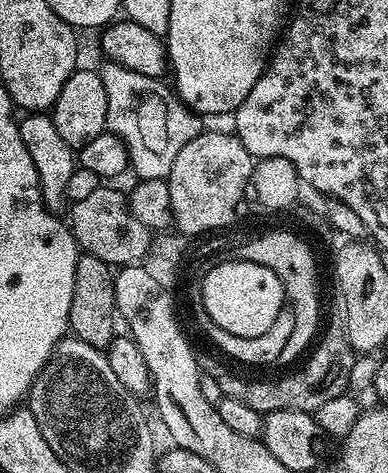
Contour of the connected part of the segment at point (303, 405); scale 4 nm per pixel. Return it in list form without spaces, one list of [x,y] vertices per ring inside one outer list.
[[[344,331],[329,332],[326,336],[325,334],[326,332],[316,341],[312,351],[304,357],[305,365],[290,376],[281,376],[278,380],[244,380],[243,377],[236,376],[225,368],[212,369],[211,375],[219,382],[222,396],[239,398],[239,402],[251,406],[251,410],[256,412],[262,414],[273,411],[316,413],[317,408],[323,406],[323,402],[346,395],[355,359],[353,347],[349,344]]]

